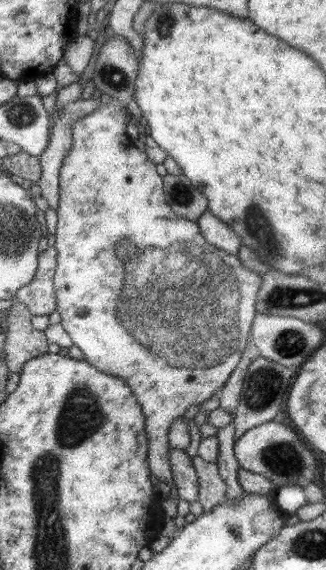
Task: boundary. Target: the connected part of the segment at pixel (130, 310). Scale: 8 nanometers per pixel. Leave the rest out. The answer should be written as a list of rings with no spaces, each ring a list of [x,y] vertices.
[[[113,98],[110,104],[96,106],[95,111],[82,119],[73,121],[72,147],[66,154],[66,159],[60,169],[59,189],[60,201],[57,209],[58,226],[56,227],[57,268],[54,278],[54,289],[57,299],[57,311],[61,316],[61,324],[66,333],[71,337],[72,343],[81,349],[85,360],[93,364],[98,371],[106,375],[121,377],[133,390],[137,402],[142,404],[146,416],[146,431],[150,434],[150,467],[158,482],[168,483],[170,486],[175,481],[169,460],[168,432],[174,421],[188,411],[193,405],[201,405],[211,397],[218,394],[225,383],[232,377],[233,371],[242,357],[242,351],[247,349],[250,339],[250,327],[256,317],[256,295],[261,289],[260,277],[249,268],[246,268],[238,255],[218,249],[214,244],[206,241],[200,225],[189,221],[185,217],[173,212],[167,204],[163,193],[163,177],[158,175],[156,164],[147,153],[136,149],[126,135],[126,114],[128,110],[119,99]]]

